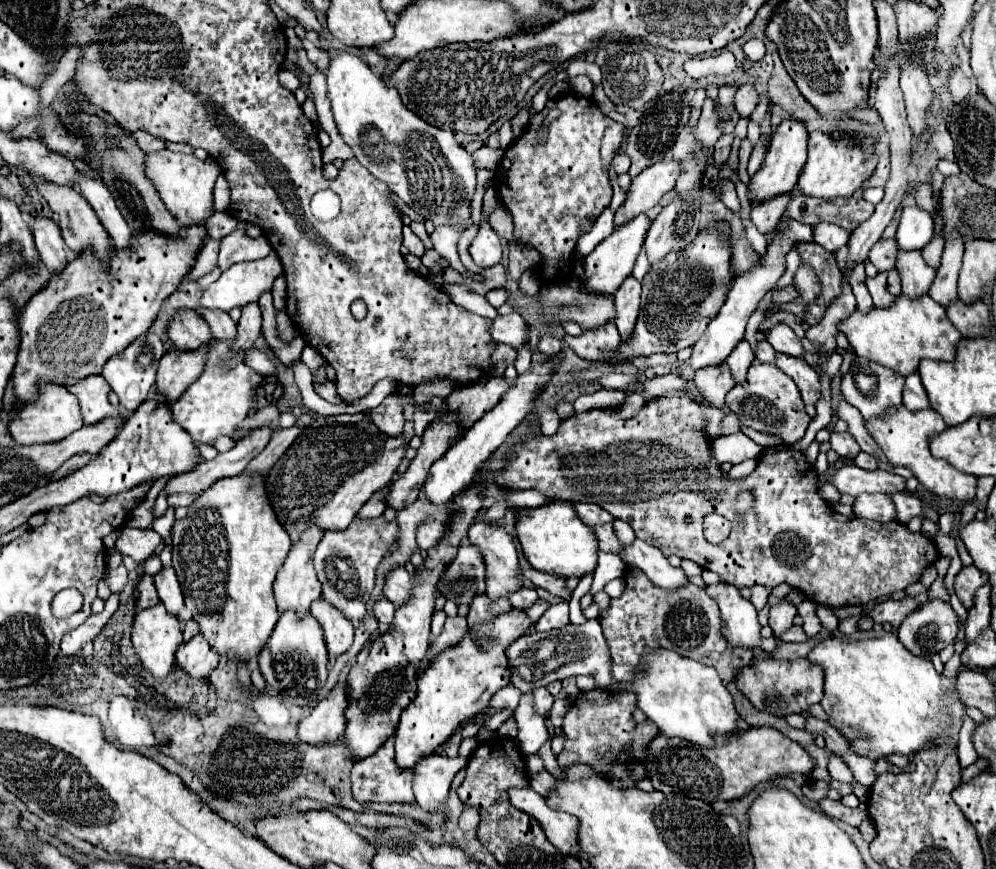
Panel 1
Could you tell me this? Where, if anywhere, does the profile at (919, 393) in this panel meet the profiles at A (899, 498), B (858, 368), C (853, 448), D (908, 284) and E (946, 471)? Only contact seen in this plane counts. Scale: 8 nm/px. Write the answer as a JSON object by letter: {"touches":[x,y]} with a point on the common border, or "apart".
{"A":"apart","B":{"touches":[902,390]},"C":"apart","D":"apart","E":{"touches":[913,410]}}

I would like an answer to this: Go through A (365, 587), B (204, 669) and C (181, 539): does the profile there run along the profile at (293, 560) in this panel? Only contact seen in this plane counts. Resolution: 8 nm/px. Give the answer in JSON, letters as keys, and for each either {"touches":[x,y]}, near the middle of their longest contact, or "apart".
{"A":{"touches":[314,568]},"B":"apart","C":{"touches":[275,579]}}

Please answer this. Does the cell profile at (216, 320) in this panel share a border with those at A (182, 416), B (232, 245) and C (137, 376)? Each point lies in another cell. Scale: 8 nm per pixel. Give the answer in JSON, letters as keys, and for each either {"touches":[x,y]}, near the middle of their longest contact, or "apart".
{"A":{"touches":[222,340]},"B":"apart","C":"apart"}

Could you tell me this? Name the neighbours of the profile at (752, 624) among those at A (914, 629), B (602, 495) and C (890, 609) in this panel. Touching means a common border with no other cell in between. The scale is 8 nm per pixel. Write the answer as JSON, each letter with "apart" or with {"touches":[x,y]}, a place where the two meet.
{"A":"apart","B":{"touches":[731,584]},"C":"apart"}

